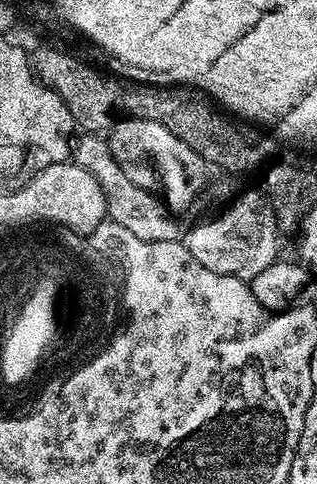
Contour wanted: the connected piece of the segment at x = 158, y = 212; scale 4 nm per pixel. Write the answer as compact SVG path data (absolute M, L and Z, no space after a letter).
M93 132L86 133L81 137L85 138L75 142L75 161L78 166L83 167L87 172L91 172L91 176L95 176L99 188L103 188L105 212L108 221L127 228L127 232L131 232L135 237L144 242L178 241L177 222L173 219L176 217L174 217L169 207L156 194L139 188L134 182L127 180L123 168L109 151L108 141Z

